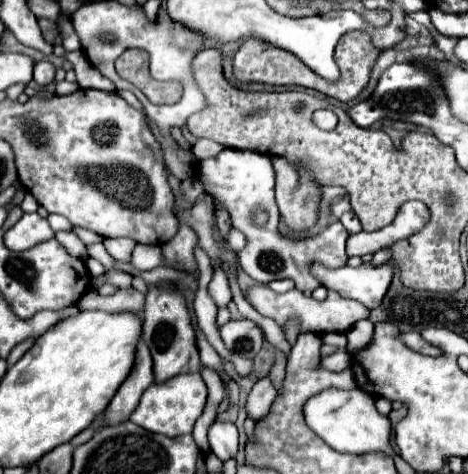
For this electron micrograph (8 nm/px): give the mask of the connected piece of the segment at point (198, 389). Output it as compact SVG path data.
M187 373L187 375L175 375L173 379L167 379L165 383L153 383L141 397L137 409L131 413L131 421L139 427L145 427L147 431L161 433L165 437L179 437L193 431L195 421L203 413L207 401L207 387L199 373Z

